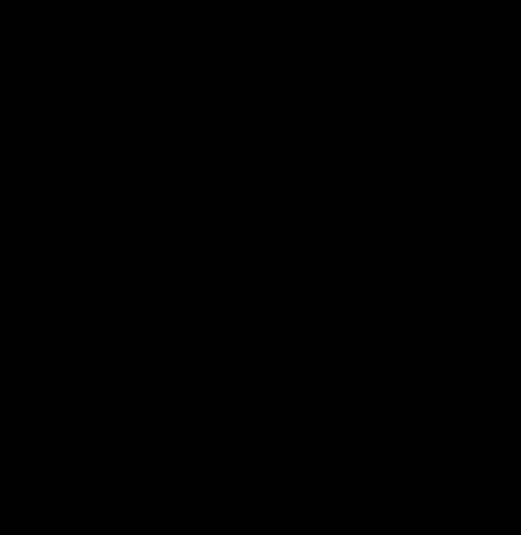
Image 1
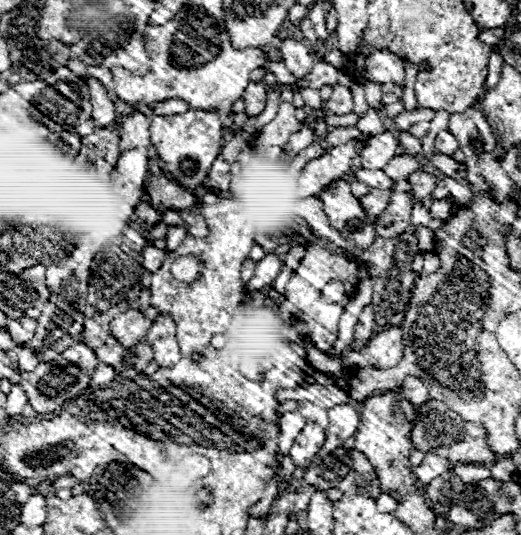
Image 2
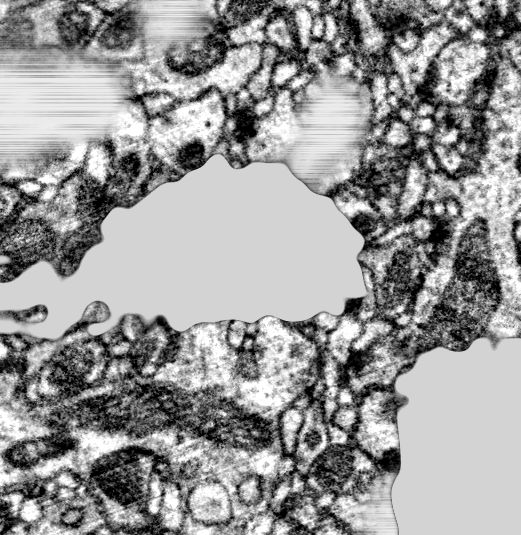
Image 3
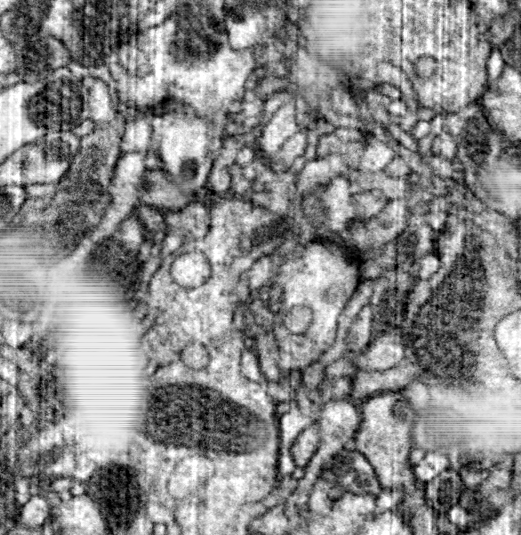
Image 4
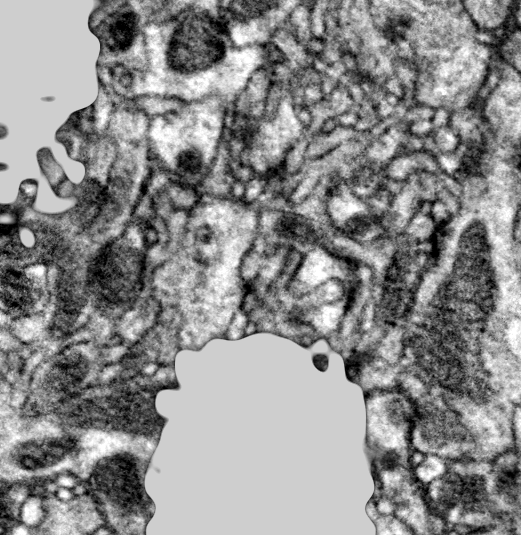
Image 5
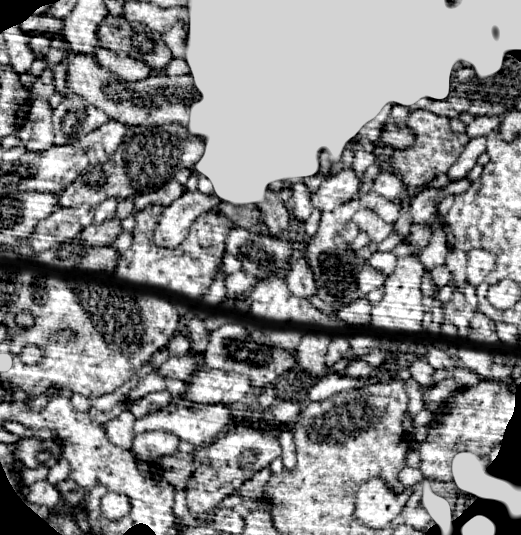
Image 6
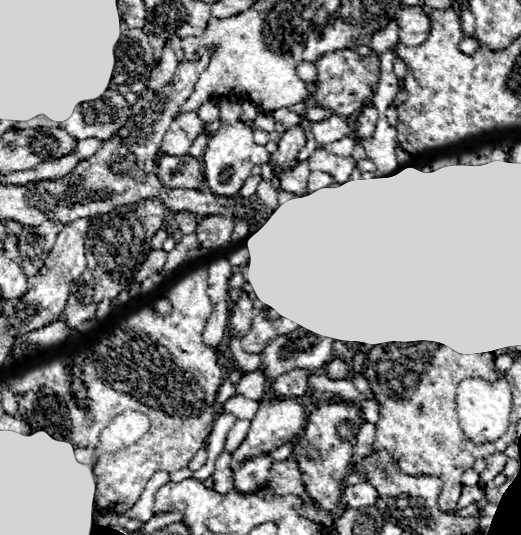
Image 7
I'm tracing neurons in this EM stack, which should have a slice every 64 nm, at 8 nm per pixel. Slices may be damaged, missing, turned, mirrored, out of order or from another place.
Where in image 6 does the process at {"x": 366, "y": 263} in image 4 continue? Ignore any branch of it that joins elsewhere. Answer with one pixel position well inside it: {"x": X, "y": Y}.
{"x": 337, "y": 348}

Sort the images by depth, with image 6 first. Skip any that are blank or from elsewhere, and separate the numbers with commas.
6, 7, 4, 2, 5, 3

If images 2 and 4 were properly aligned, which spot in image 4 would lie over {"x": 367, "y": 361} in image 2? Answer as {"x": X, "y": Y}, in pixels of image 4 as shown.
{"x": 367, "y": 361}

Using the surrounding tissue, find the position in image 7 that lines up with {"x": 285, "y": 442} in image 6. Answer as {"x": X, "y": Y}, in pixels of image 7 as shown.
{"x": 368, "y": 396}

